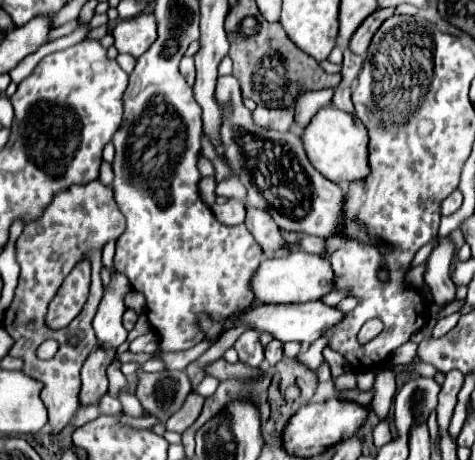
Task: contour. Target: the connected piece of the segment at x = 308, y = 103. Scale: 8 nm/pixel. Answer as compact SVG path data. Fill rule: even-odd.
M316 90L316 92L308 92L300 98L300 102L296 104L296 114L294 114L294 124L304 128L308 126L308 122L312 120L312 116L322 108L328 106L332 102L332 90Z

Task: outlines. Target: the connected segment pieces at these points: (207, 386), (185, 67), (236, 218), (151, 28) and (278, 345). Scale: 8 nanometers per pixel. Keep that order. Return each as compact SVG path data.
M206 376L206 378L202 380L202 384L196 388L196 392L202 394L202 396L212 396L212 394L216 392L218 384L220 384L220 382L218 382L214 376Z
M184 56L184 58L182 58L182 62L180 62L180 72L182 72L182 76L186 78L186 82L188 82L190 86L194 86L194 78L196 78L194 58L188 58L188 56Z
M228 198L222 206L212 206L212 212L224 224L242 224L244 216L246 216L244 204L234 198Z
M144 12L140 16L120 20L114 30L114 46L118 52L132 54L134 58L140 58L156 40L156 18L150 12Z
M272 340L268 346L266 346L266 360L268 360L268 364L276 364L276 362L280 362L280 358L282 358L282 342L280 340Z

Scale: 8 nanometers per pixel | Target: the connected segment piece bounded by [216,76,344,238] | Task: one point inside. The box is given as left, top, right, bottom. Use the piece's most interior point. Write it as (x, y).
(273, 167)

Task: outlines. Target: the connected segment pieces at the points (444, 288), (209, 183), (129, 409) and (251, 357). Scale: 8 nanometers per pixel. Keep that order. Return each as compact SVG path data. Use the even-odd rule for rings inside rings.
M442 238L436 248L432 250L430 258L426 260L426 274L424 282L432 290L432 304L444 306L448 302L456 300L456 286L448 274L450 260L454 254L454 246L448 238Z
M206 176L206 178L200 180L200 198L202 198L208 206L212 206L214 200L216 200L216 192L214 192L214 188L216 188L216 180L214 180L214 176Z
M124 389L119 397L122 404L123 413L134 417L144 417L145 412L135 395L130 395L127 389Z
M246 330L240 334L240 338L234 344L240 362L244 362L248 366L260 366L264 362L264 348L262 348L258 336L260 334L256 330Z

